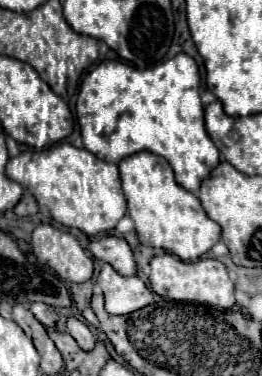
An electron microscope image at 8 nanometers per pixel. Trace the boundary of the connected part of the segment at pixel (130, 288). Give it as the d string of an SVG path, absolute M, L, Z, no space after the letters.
M103 263L97 285L105 295L109 315L127 315L153 303L153 293L139 277L121 277L109 263Z

